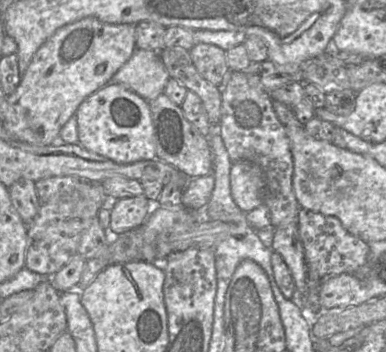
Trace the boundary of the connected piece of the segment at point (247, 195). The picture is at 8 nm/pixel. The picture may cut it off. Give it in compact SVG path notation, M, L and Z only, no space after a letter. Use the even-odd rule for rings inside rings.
M232 162L230 190L237 207L247 213L263 203L265 176L263 169L254 162Z

